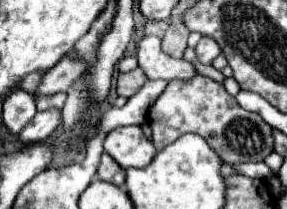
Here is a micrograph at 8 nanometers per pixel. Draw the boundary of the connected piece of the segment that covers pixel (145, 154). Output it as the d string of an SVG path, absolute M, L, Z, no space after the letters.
M129 125L129 127L117 127L109 131L105 137L105 151L123 167L123 169L143 169L147 167L157 149L153 143L145 137L141 127Z

